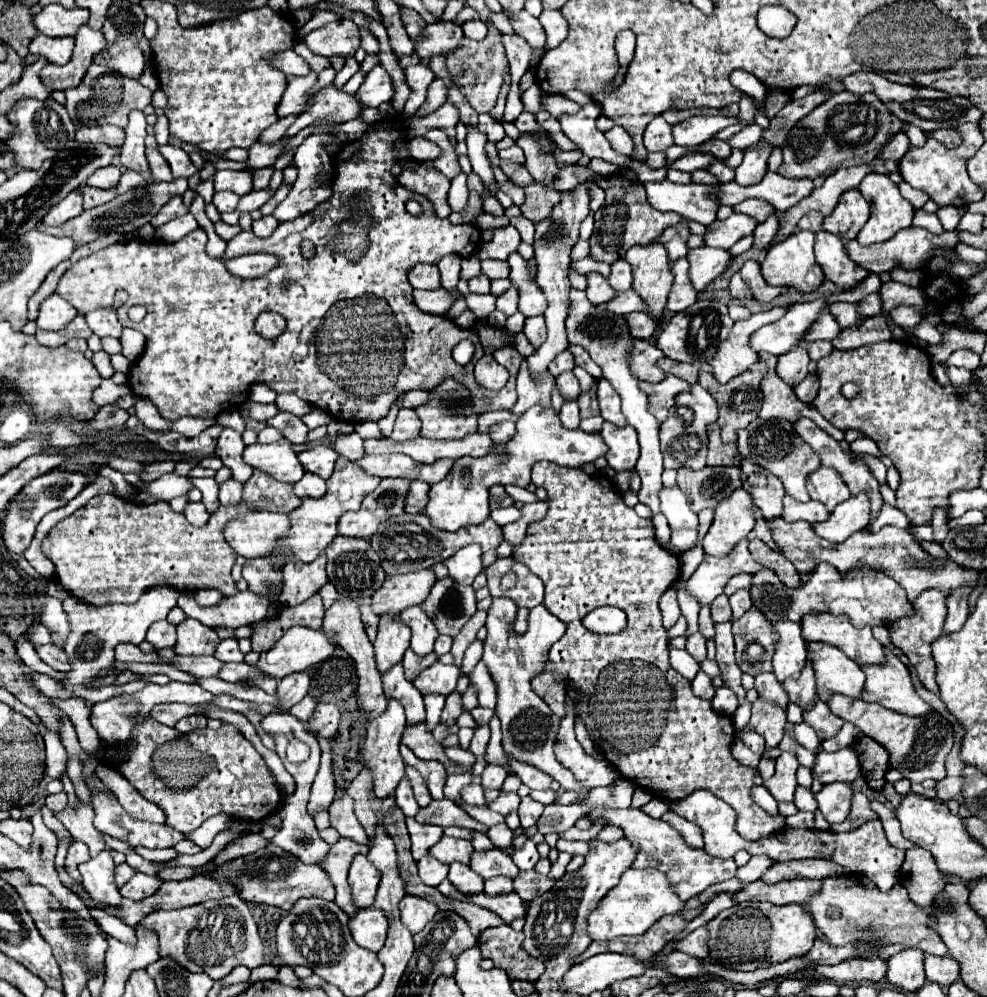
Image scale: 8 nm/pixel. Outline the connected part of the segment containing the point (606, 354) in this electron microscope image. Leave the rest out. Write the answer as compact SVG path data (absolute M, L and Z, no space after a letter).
M572 287L568 317L566 317L566 331L568 331L568 341L572 345L580 345L586 351L590 351L590 357L602 367L604 379L608 379L612 387L618 391L618 395L622 397L622 413L628 425L632 425L638 431L638 441L640 441L640 457L636 463L636 471L642 479L642 487L638 491L638 497L644 505L652 509L652 513L660 513L658 491L662 487L662 479L660 479L662 451L660 451L660 441L658 441L658 423L654 423L654 417L648 411L648 399L638 389L638 379L630 375L630 367L626 363L626 353L632 347L632 337L628 333L626 319L622 315L606 315L604 311L598 311L592 303L588 303L584 291L578 291Z

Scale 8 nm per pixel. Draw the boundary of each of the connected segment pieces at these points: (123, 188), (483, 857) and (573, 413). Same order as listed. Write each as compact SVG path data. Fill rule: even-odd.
M126 171L126 173L122 173L122 177L120 177L120 183L118 183L118 187L116 187L116 193L122 195L122 193L126 193L128 189L140 187L140 185L144 185L144 177L138 175L138 173L134 173L134 171Z
M498 849L486 851L486 853L474 851L470 867L472 867L478 875L482 875L484 879L494 877L494 875L516 877L516 875L520 873L520 869L514 865L512 857L508 857L506 853L502 853L502 851L498 851Z
M570 401L570 403L564 403L562 411L560 411L560 421L564 427L568 429L576 429L578 423L580 423L580 415L578 415L578 403L576 401Z

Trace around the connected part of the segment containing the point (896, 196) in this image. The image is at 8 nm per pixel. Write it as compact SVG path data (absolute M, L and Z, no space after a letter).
M868 173L862 183L858 185L858 191L862 193L862 197L870 203L870 219L866 221L866 225L860 229L858 233L858 243L860 245L872 245L878 241L888 241L890 237L894 237L900 229L910 227L912 225L912 217L914 217L914 207L910 205L910 201L906 201L900 191L898 185L894 185L886 175L880 173Z

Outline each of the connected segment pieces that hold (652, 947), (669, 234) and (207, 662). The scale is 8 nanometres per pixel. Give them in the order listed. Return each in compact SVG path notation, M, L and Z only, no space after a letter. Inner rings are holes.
M734 877L734 879L730 879L730 881L726 881L726 883L720 883L720 885L714 885L714 887L708 887L706 891L702 891L700 895L696 895L694 899L690 899L690 901L686 901L686 905L684 905L684 909L682 911L678 911L676 915L666 915L664 919L658 919L658 923L654 923L654 927L650 927L650 931L646 931L646 935L640 935L640 937L630 937L630 939L626 939L626 937L622 937L622 939L606 939L606 941L592 941L590 943L590 947L574 961L574 963L582 963L582 961L586 961L588 957L592 957L592 955L598 955L598 953L620 953L620 955L634 955L634 957L638 957L638 959L648 959L648 957L654 957L656 953L660 953L664 947L666 947L666 943L670 943L670 941L674 941L676 939L676 935L680 933L680 931L684 931L686 929L686 925L692 921L692 919L696 919L704 909L706 909L706 905L708 905L708 901L710 899L714 899L718 893L722 893L722 891L728 891L728 893L734 893L734 891L738 891L740 889L740 881Z
M682 221L682 223L674 225L674 227L668 227L668 229L658 237L658 243L662 243L662 245L666 247L668 259L670 259L670 261L676 261L676 259L680 259L680 257L686 257L686 253L688 253L688 245L686 245L688 237L690 237L690 231L688 231L686 223Z
M176 657L172 665L194 677L216 677L224 663L216 657Z

